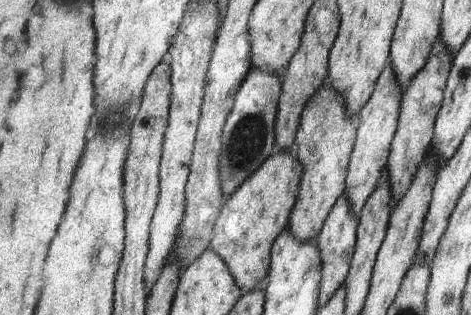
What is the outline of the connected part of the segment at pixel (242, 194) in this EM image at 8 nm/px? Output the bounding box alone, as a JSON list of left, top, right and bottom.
[210,149,301,292]

